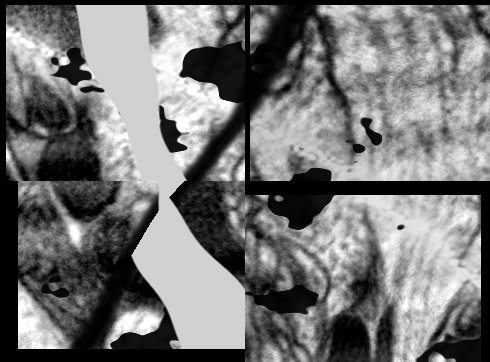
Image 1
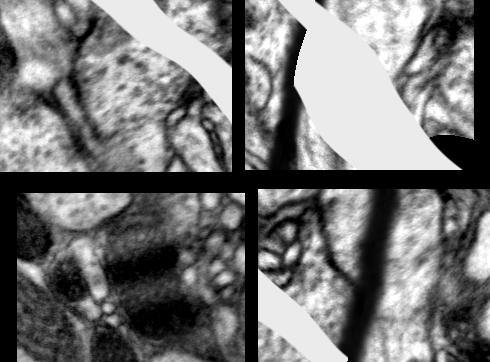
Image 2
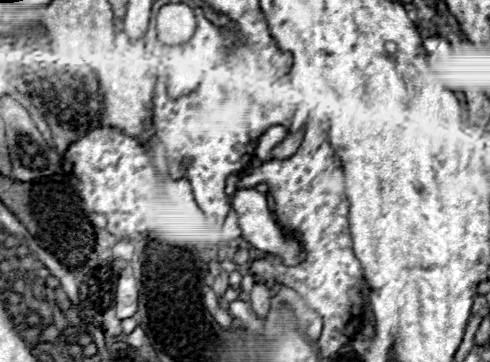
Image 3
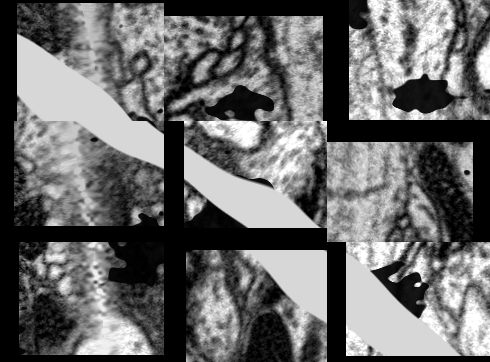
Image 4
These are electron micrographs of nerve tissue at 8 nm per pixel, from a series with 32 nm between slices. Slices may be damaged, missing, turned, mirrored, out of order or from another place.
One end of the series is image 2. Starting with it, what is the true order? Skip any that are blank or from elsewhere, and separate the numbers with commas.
2, 1, 3, 4

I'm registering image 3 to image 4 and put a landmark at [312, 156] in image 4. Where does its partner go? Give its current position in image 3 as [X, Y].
[350, 278]

